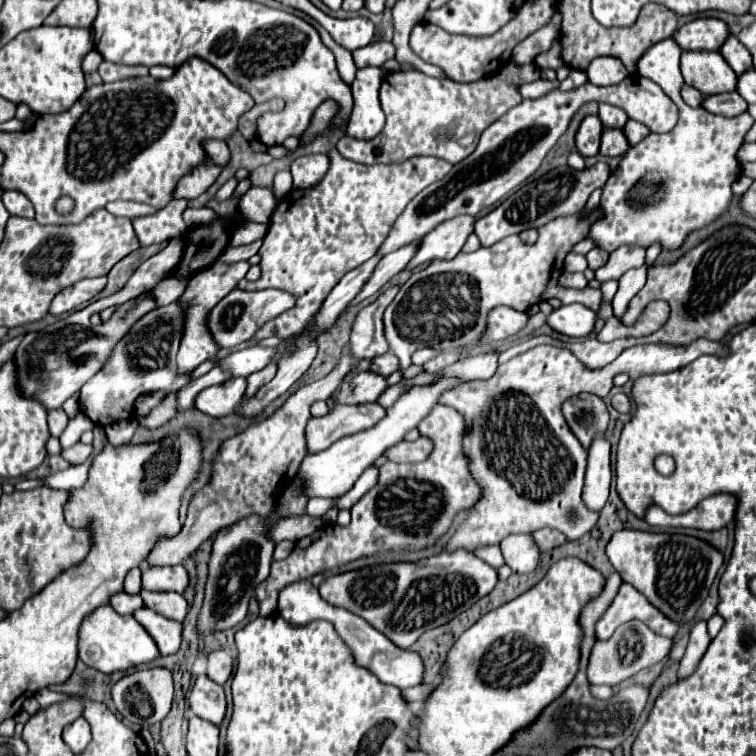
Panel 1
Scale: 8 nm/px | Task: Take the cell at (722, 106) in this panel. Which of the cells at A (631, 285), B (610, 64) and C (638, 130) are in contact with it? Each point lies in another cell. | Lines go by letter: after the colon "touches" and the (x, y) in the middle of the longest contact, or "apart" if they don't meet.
A: apart
B: apart
C: apart

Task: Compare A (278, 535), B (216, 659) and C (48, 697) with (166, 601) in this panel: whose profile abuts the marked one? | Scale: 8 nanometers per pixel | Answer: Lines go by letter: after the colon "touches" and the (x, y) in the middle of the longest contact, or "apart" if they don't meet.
A: apart
B: apart
C: apart

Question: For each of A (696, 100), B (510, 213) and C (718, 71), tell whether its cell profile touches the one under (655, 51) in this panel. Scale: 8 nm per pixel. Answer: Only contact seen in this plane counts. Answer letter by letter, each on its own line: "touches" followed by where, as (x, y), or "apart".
A: touches (685, 101)
B: touches (607, 179)
C: touches (680, 68)

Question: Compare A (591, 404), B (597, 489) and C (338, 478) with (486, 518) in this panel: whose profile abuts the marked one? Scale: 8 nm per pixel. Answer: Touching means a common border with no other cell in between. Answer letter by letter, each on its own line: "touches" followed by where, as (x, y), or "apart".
A: touches (567, 423)
B: touches (582, 487)
C: touches (450, 389)

